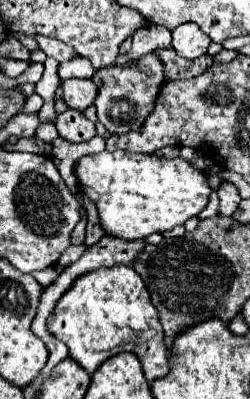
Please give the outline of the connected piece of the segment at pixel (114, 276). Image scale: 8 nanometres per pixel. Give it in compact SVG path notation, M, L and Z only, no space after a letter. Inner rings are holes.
M117 264L79 276L57 300L55 310L47 320L47 328L55 338L67 344L69 356L89 374L119 352L133 352L141 360L149 382L169 374L169 354L159 314L149 300L141 276L137 276L131 266Z

